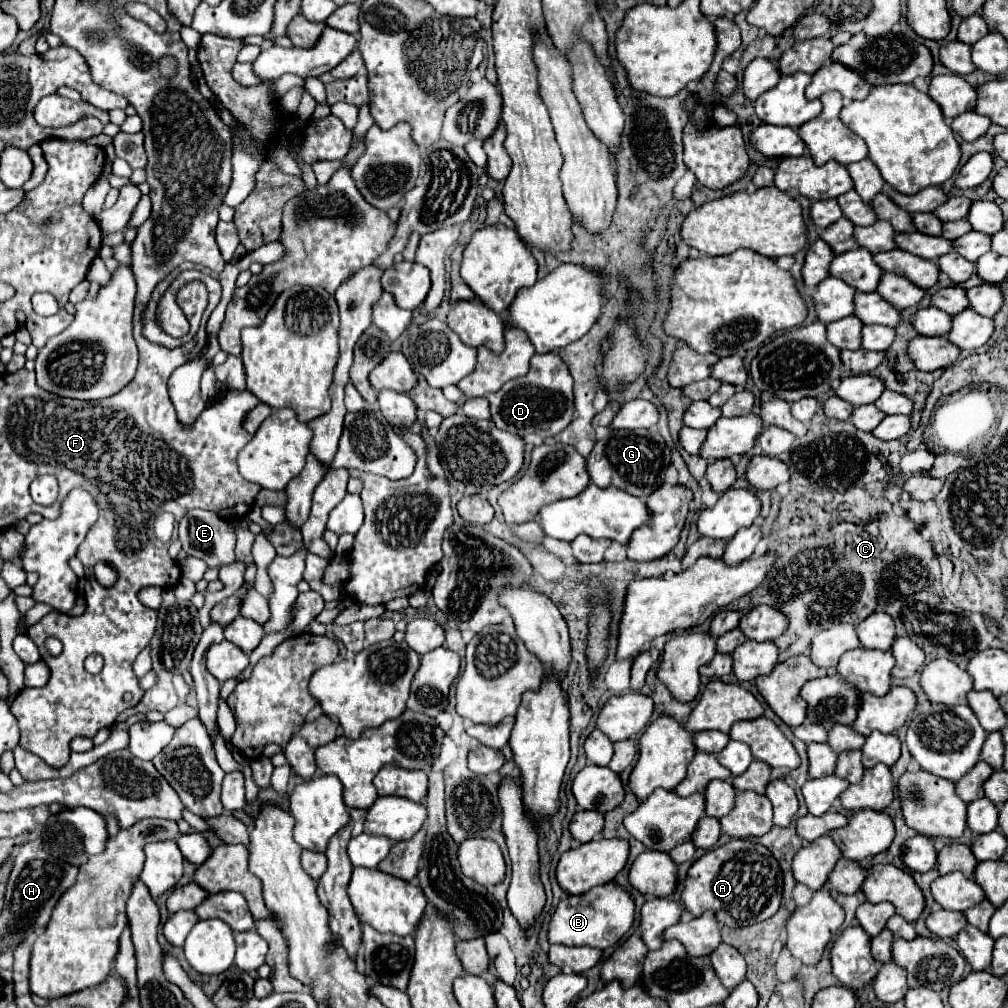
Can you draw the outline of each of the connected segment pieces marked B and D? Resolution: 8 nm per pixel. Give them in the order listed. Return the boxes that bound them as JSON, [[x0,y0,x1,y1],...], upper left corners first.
[[548,881,634,949],[486,353,572,437]]

